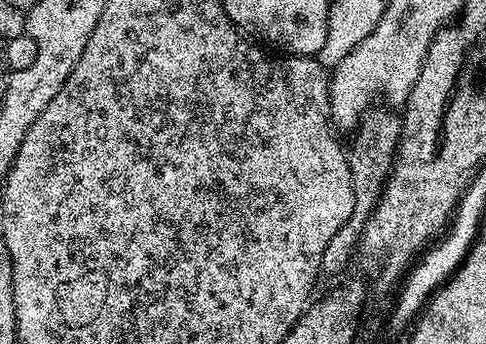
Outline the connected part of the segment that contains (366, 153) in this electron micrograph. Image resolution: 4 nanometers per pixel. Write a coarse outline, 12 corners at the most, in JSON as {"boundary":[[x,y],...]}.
{"boundary":[[372,107],[346,150],[353,215],[321,255],[345,272],[399,151],[401,117]]}

